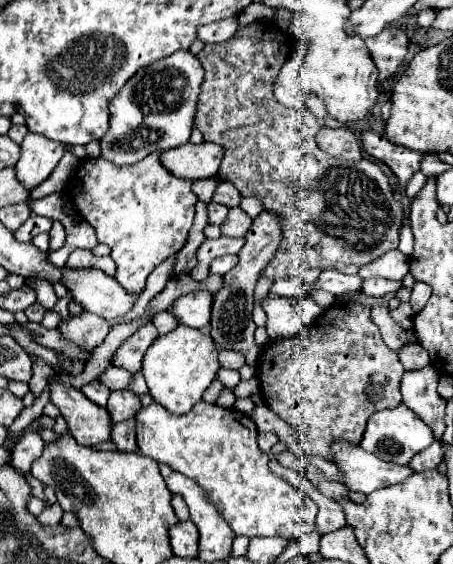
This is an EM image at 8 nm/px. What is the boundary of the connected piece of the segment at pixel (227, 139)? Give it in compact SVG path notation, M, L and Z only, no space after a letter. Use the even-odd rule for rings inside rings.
M256 22L240 28L228 42L206 44L198 52L206 78L198 98L194 124L202 130L204 140L224 146L224 160L218 170L218 178L232 182L242 196L260 196L264 208L276 212L282 220L284 238L262 276L278 280L298 276L300 270L306 268L336 268L344 274L356 274L360 266L370 264L382 254L398 248L398 232L402 228L404 210L402 204L394 200L390 180L378 164L368 158L358 162L332 158L316 146L316 130L320 130L320 126L314 114L310 110L292 110L276 102L272 82L278 76L290 48L290 36L276 28L274 22Z

